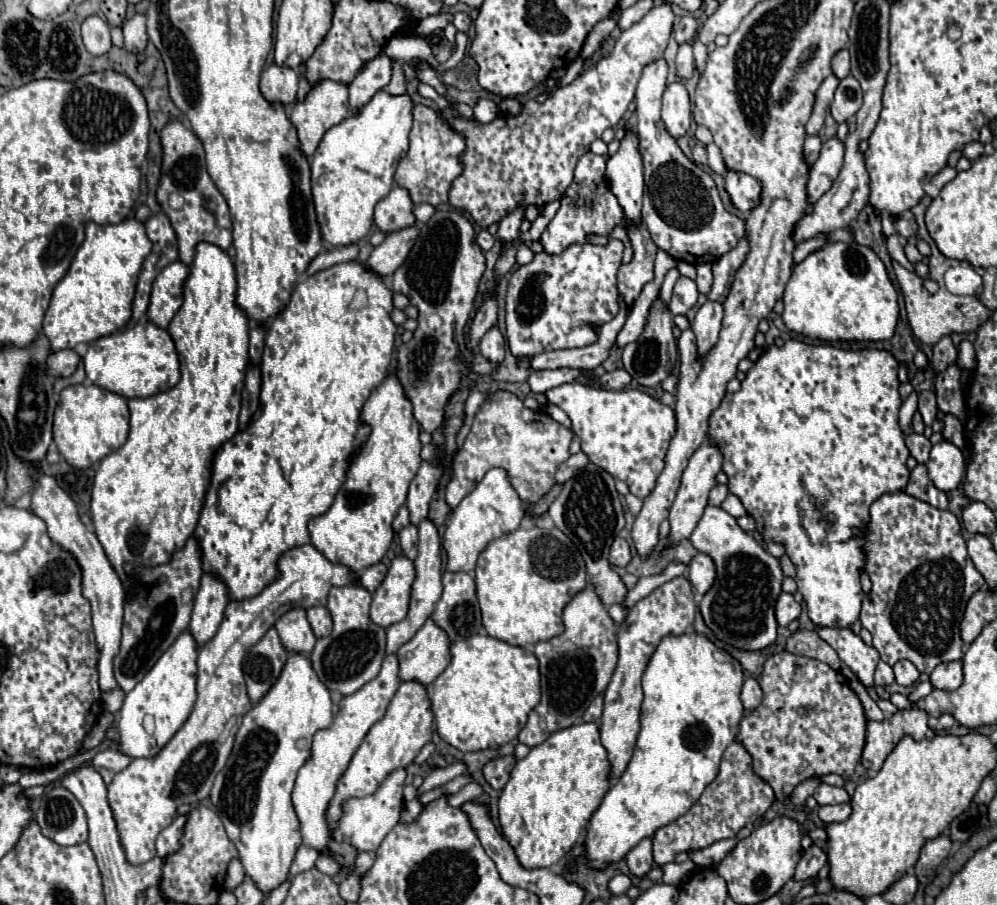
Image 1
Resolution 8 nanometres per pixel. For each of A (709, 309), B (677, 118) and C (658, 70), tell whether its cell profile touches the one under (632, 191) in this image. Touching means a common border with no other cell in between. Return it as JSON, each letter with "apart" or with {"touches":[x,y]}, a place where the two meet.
{"A":"apart","B":"apart","C":{"touches":[643,172]}}

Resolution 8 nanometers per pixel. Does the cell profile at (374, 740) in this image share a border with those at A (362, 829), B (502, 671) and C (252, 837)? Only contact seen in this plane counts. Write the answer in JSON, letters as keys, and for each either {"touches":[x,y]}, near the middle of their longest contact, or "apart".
{"A":{"touches":[365,795]},"B":{"touches":[431,706]},"C":"apart"}

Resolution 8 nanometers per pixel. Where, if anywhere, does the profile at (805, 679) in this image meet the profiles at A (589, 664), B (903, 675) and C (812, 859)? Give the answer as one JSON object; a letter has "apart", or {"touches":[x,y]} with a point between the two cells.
{"A":"apart","B":"apart","C":"apart"}

